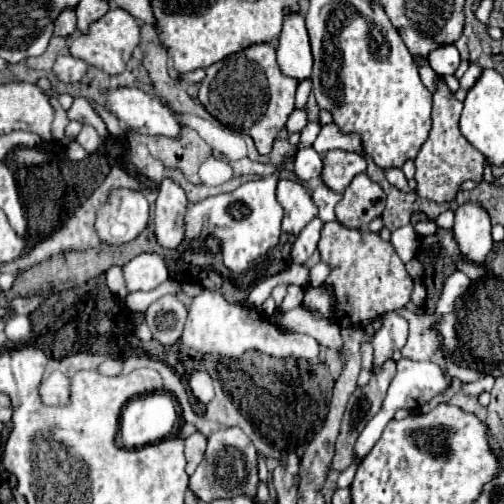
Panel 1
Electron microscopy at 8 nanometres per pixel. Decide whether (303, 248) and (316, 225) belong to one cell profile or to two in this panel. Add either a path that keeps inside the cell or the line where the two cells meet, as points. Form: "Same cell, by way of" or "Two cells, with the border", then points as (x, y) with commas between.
Same cell, by way of (299, 245)

